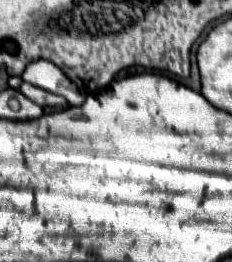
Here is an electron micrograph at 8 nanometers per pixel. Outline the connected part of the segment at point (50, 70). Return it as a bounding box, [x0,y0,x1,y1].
[22,59,84,107]

